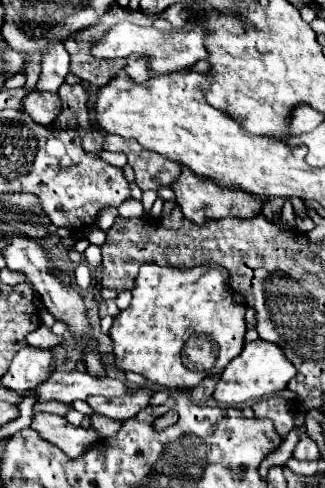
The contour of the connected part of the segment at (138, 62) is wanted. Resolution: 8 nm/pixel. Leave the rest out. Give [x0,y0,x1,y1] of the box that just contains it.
[124,55,152,83]

